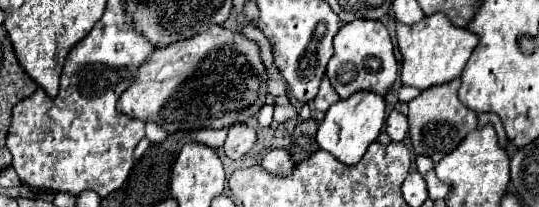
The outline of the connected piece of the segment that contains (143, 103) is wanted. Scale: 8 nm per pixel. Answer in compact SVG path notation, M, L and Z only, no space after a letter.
M211 26L209 30L165 48L157 48L137 72L137 80L123 92L117 100L117 110L129 118L143 122L155 122L167 132L179 130L203 130L203 128L223 128L229 124L249 122L259 108L265 104L267 96L267 72L259 58L259 48L255 42L247 40L239 32L231 32L223 26Z

